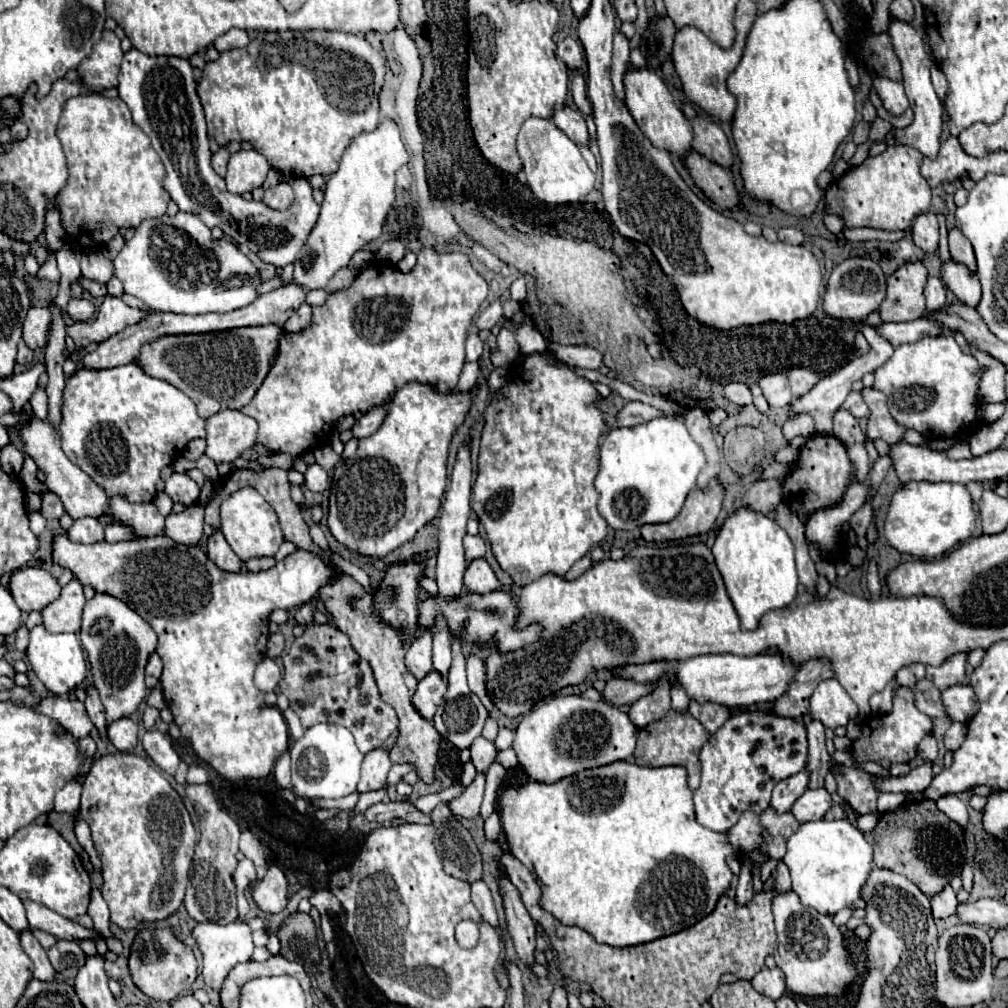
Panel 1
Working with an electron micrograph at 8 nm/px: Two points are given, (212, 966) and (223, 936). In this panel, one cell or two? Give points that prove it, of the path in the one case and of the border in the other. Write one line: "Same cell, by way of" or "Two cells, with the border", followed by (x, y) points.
Same cell, by way of (214, 951)

